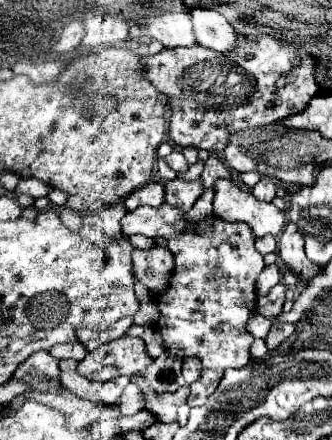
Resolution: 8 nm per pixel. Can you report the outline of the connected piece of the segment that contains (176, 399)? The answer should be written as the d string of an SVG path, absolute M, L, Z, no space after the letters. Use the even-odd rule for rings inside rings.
M184 385L182 389L178 389L176 393L170 395L156 395L150 389L146 389L146 409L158 415L158 421L166 423L166 421L175 421L177 419L177 409L186 403L186 399L190 394L188 385Z

